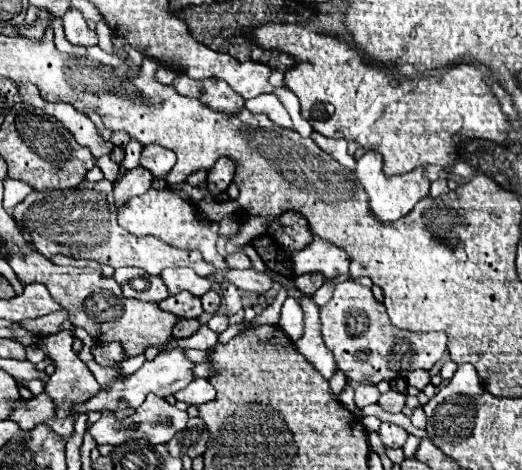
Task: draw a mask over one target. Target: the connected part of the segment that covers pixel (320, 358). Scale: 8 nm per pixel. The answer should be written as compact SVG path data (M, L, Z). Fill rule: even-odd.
M302 297L300 305L304 309L304 335L294 345L318 369L318 373L326 381L330 381L332 375L336 373L336 361L332 357L332 351L324 345L320 337L318 307L310 301L310 297Z

